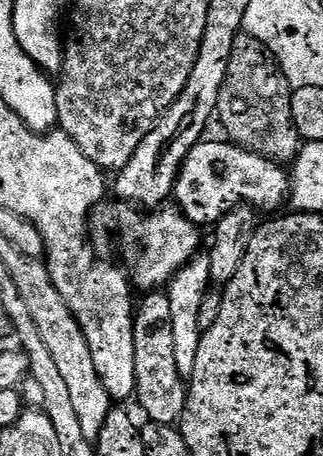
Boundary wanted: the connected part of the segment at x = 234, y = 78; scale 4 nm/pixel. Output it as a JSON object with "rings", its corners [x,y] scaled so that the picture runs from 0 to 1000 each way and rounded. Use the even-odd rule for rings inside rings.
{"rings":[[[749,66],[715,107],[703,171],[678,197],[669,261],[697,279],[693,296],[724,316],[845,351],[873,364],[904,362],[938,309],[901,259],[907,193],[889,180],[864,136],[774,70]]]}

